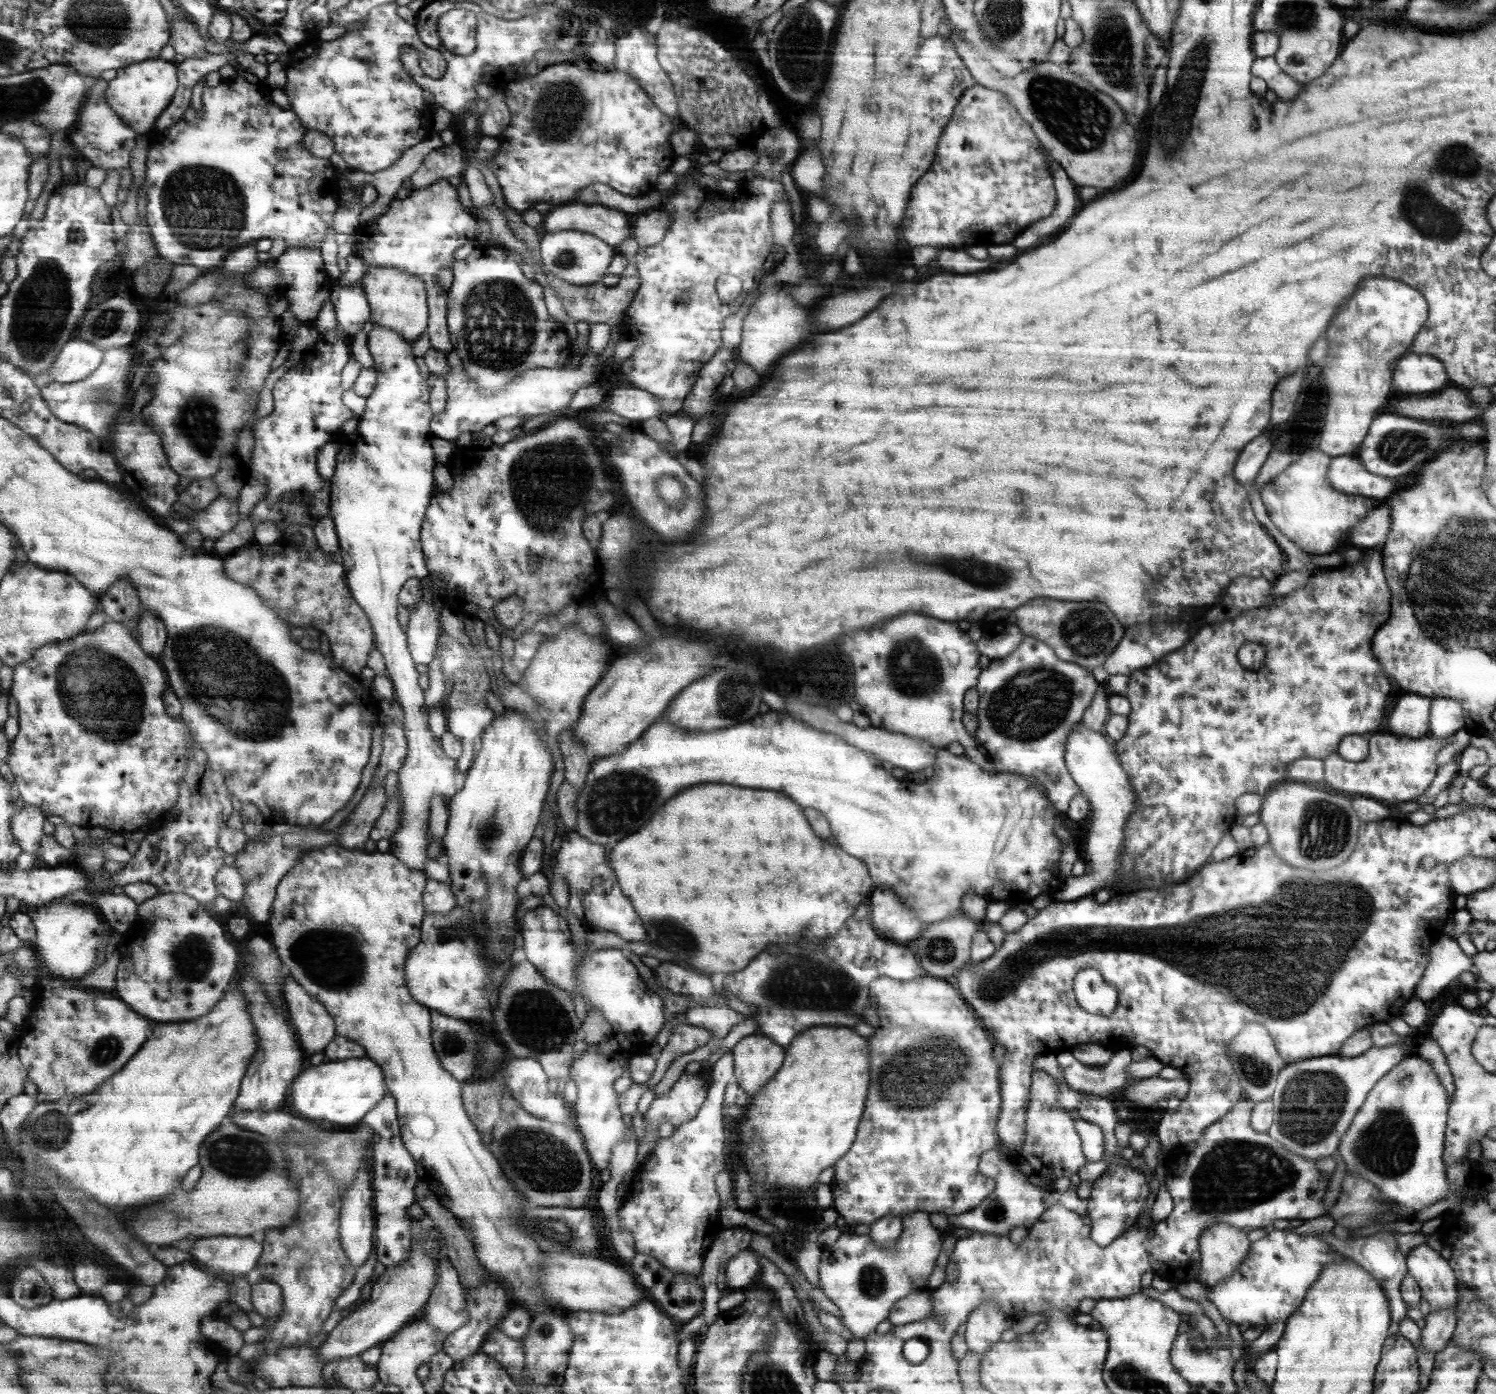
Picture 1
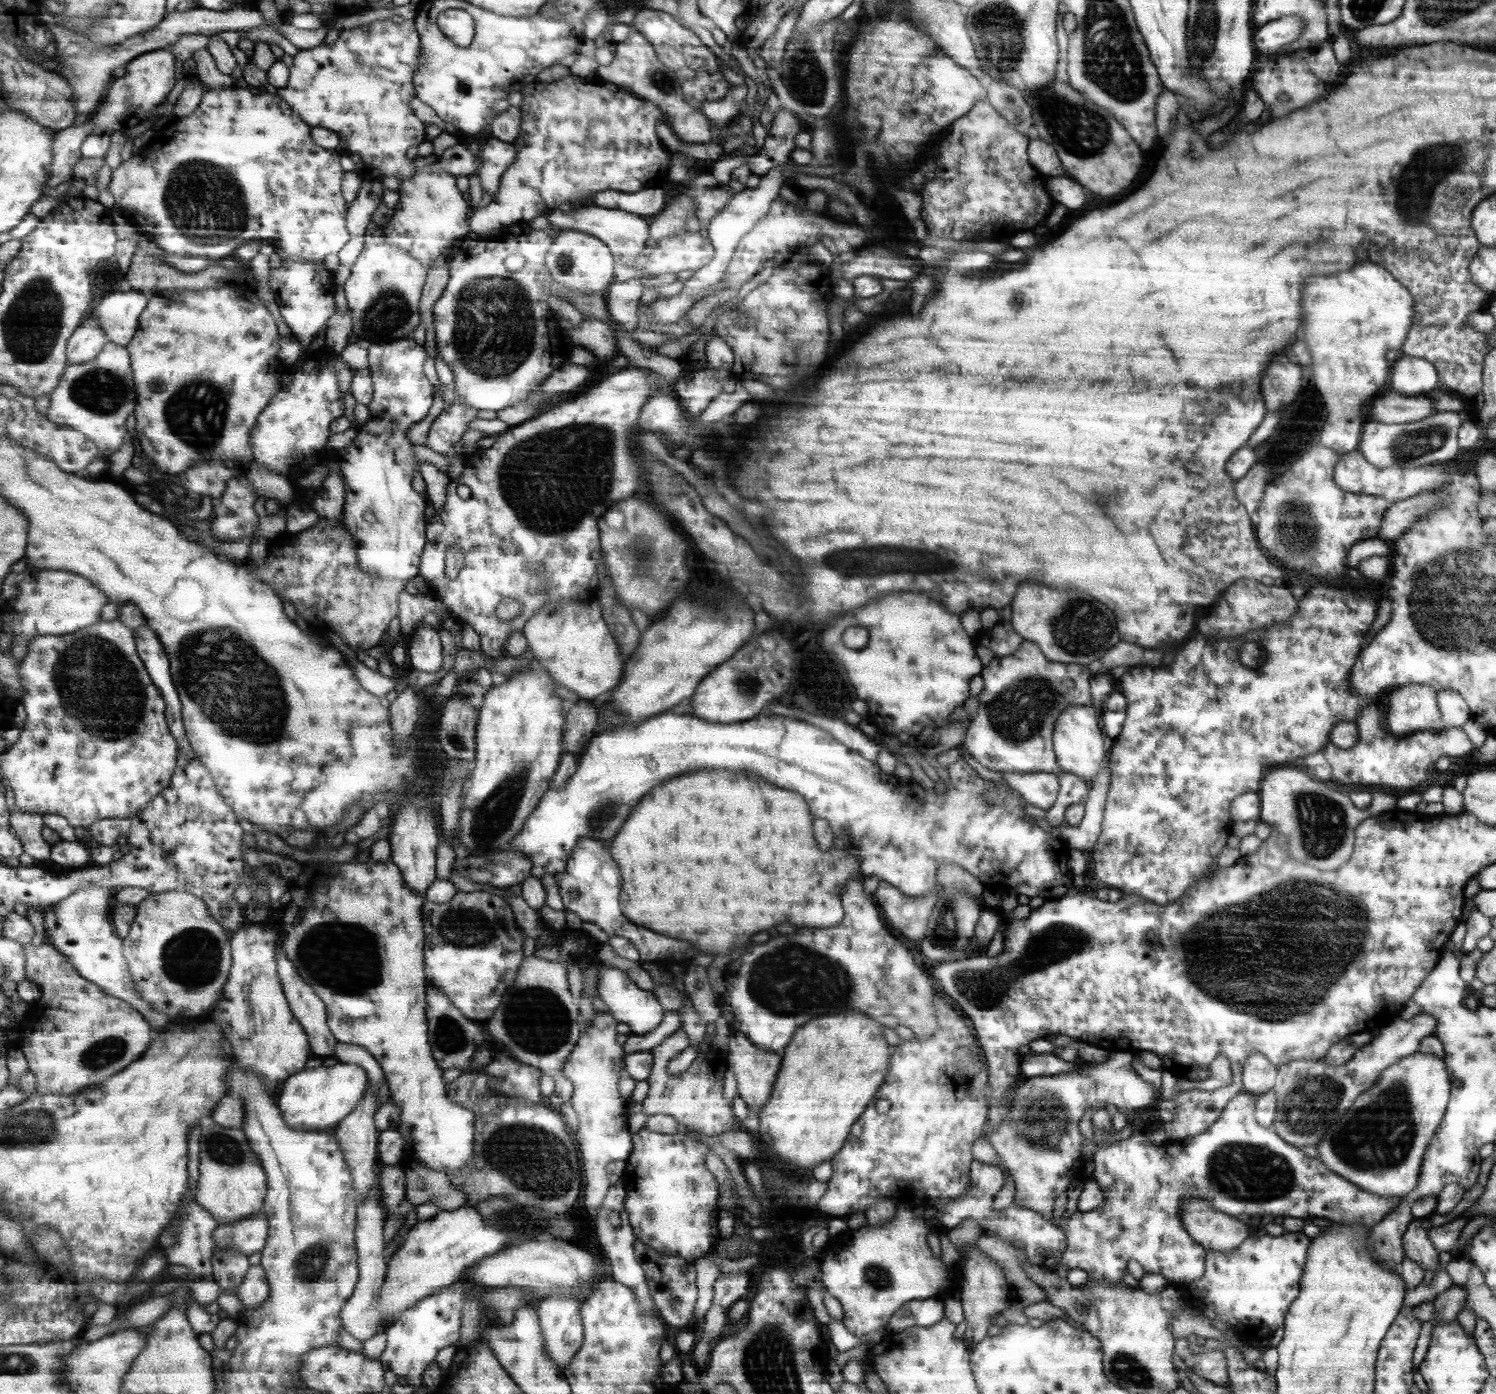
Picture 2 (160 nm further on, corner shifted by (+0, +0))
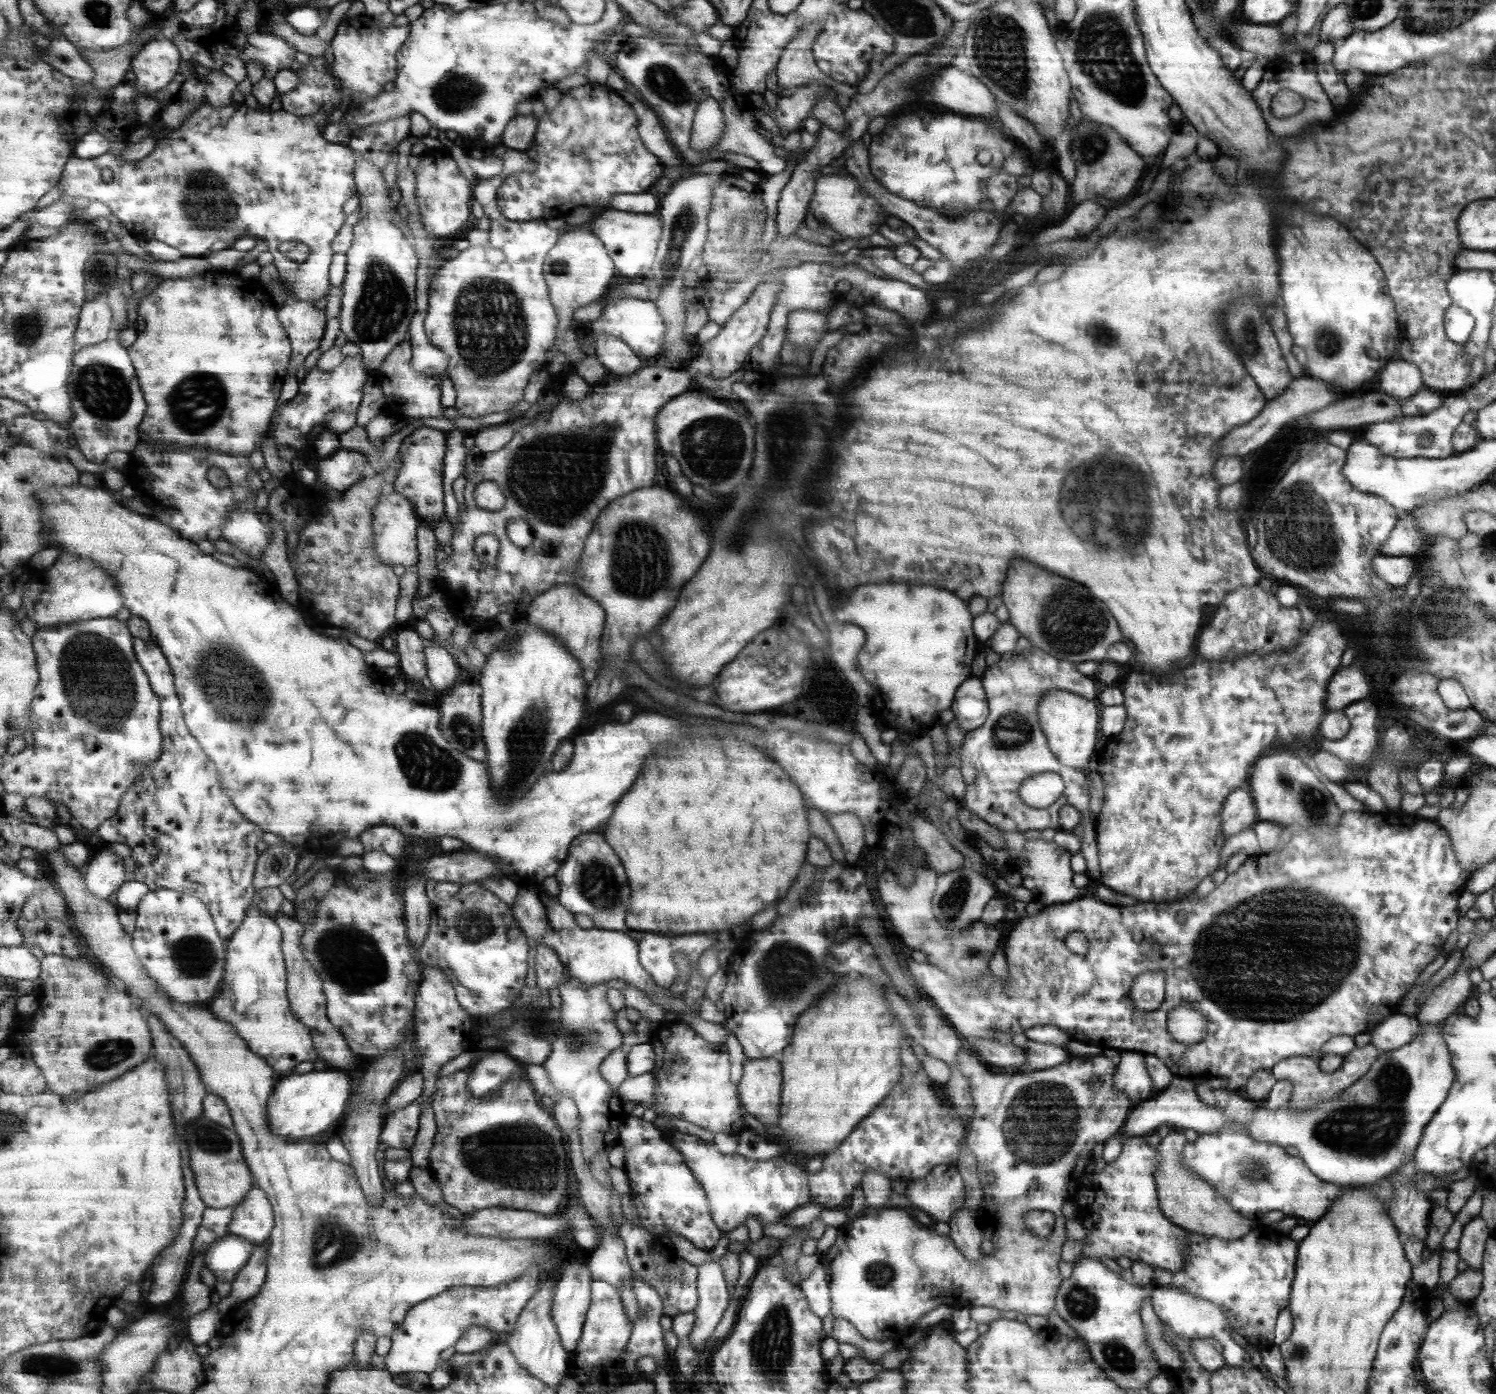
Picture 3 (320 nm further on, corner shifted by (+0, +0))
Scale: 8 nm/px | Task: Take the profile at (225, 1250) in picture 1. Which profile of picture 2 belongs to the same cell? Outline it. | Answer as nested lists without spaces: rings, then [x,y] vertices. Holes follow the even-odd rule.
[[[261,1210],[244,1221],[220,1224],[214,1232],[214,1239],[217,1250],[231,1247],[251,1256],[267,1246],[269,1231],[267,1215]]]

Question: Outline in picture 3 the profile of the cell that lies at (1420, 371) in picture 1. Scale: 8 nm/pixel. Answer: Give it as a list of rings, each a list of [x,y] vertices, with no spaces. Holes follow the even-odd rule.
[[[1393,359],[1381,369],[1377,377],[1377,388],[1383,394],[1395,399],[1412,397],[1423,386],[1419,367],[1413,362]]]

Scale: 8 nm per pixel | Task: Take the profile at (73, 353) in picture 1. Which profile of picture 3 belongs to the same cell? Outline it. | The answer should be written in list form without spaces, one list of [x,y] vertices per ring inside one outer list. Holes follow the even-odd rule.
[[[108,293],[87,301],[80,314],[76,347],[95,346],[113,337],[113,309]]]

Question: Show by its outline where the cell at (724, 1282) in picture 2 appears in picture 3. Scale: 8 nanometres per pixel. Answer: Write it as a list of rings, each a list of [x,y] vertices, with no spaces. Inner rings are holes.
[[[715,1260],[697,1267],[697,1303],[694,1311],[693,1326],[688,1332],[688,1345],[696,1352],[704,1348],[713,1329],[729,1304],[727,1287],[721,1267]]]

